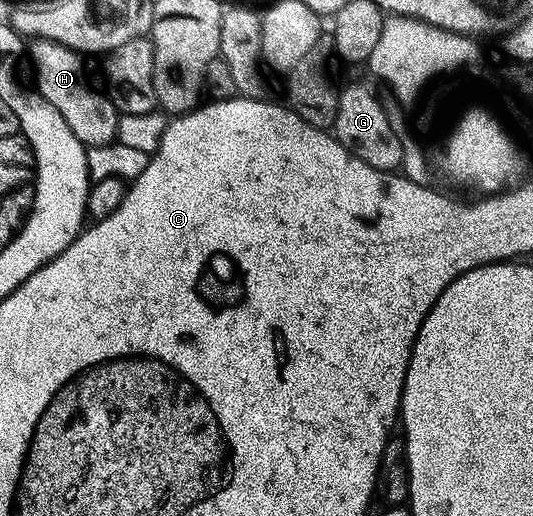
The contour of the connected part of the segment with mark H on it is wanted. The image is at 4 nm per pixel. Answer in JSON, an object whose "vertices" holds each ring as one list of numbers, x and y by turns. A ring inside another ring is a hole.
{"vertices":[[38,38,28,47,27,54,33,57,33,74,37,77,36,93,71,128,71,132,79,139,82,146,105,146,117,137,121,114,117,105,109,99,108,93,100,85,97,86,89,79,89,66,86,55,67,48,58,42,48,42,46,38],[34,45,34,46,33,46]]}

